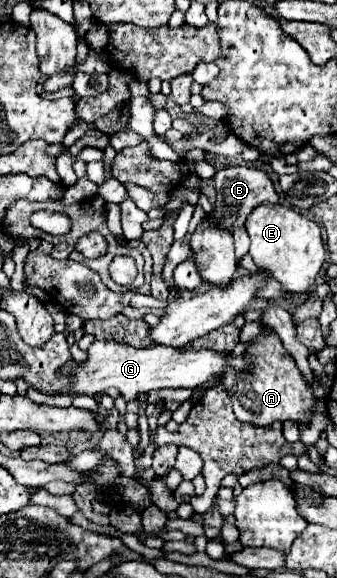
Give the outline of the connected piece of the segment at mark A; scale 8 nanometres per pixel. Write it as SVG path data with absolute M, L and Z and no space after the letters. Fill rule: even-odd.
M245 323L241 329L241 341L251 341L245 357L251 361L249 373L227 373L221 381L233 403L233 411L239 421L253 423L257 427L273 425L275 421L293 421L297 427L309 425L313 415L315 397L309 383L303 379L293 357L281 345L277 333L261 335L261 323Z

